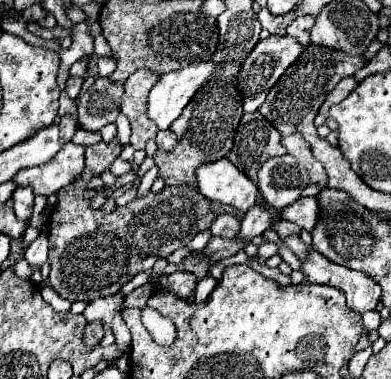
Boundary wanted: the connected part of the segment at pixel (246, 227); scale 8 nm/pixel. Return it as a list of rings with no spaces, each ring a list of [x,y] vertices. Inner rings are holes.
[[[253,206],[245,218],[241,220],[241,230],[237,234],[237,240],[249,244],[255,236],[263,234],[269,228],[269,222],[273,218],[273,214],[277,214],[279,210],[275,210],[273,206]]]

